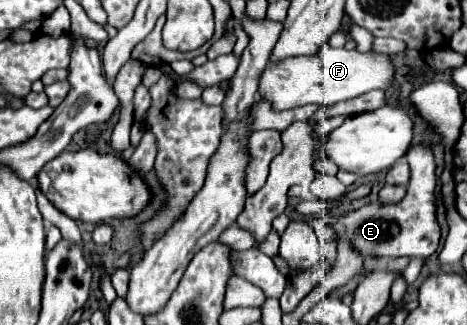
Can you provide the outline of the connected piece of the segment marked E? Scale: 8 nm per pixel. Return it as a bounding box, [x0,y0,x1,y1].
[336,145,440,257]

